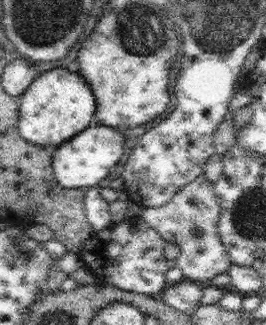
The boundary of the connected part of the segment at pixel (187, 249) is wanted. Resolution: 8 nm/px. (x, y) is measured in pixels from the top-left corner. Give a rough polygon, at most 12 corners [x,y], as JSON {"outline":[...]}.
{"outline":[[202,174],[166,205],[139,216],[179,247],[185,280],[232,263],[219,236],[221,207]]}

